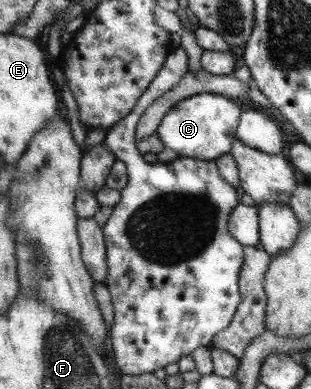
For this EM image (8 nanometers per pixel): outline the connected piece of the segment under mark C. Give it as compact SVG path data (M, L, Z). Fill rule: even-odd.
M217 93L195 94L169 108L154 134L164 148L173 150L178 157L214 162L230 152L237 120L240 120L239 106L231 102L231 98L223 98Z

